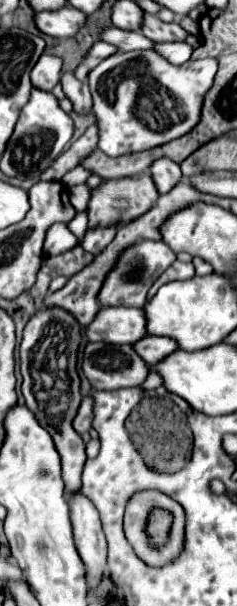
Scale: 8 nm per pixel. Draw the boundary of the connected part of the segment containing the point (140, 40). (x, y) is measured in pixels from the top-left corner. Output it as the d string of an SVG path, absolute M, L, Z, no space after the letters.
M114 26L106 28L100 38L112 46L116 46L120 52L128 52L128 50L148 50L152 48L152 40L148 40L144 34L140 32L130 32L130 30L118 30Z

